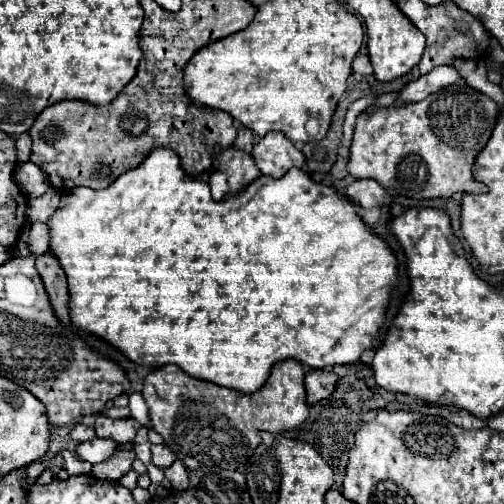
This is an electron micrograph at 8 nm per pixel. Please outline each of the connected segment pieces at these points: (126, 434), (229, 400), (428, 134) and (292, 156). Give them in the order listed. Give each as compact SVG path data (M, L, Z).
M100 413L96 417L94 429L96 429L98 437L106 437L106 439L116 441L118 445L124 445L124 443L134 441L136 431L140 429L140 423L134 421L132 417L128 417L128 419L108 419L106 415Z
M294 359L274 365L264 387L252 395L242 395L238 391L194 379L180 367L166 365L144 379L142 397L150 407L152 429L164 437L164 443L190 471L196 471L202 465L242 471L258 447L258 431L292 431L308 417L304 367Z
M466 83L450 85L432 93L428 99L418 103L408 103L404 107L390 107L386 115L374 113L376 109L368 109L358 115L354 127L354 139L350 147L348 173L356 179L374 179L384 189L396 189L398 195L410 199L436 199L436 197L452 197L454 193L486 193L488 187L480 185L472 177L472 163L478 153L488 143L496 119L500 115L500 107L480 91L468 87Z
M268 133L254 143L252 157L256 161L256 167L262 175L268 177L282 177L292 167L304 165L304 155L294 147L292 141L288 141L282 133Z

